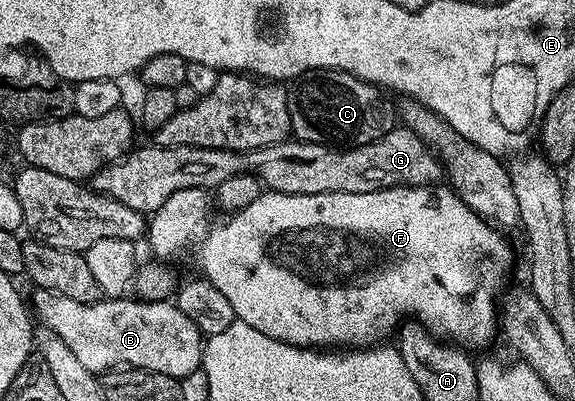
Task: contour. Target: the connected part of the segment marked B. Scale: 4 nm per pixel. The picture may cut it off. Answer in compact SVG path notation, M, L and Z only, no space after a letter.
M40 289L32 292L33 303L31 299L31 307L35 312L36 318L42 319L44 326L52 330L59 338L63 339L64 344L75 353L76 359L94 373L104 373L114 369L128 369L138 367L144 371L154 371L155 373L163 373L167 377L180 381L183 377L187 377L187 373L195 373L201 370L201 353L203 350L203 336L201 331L195 325L195 321L191 321L191 317L187 317L187 313L183 313L173 301L138 301L136 298L130 297L102 297L95 303L84 303L83 301L71 301L71 297L63 297L63 293L55 293L54 291L43 291Z

